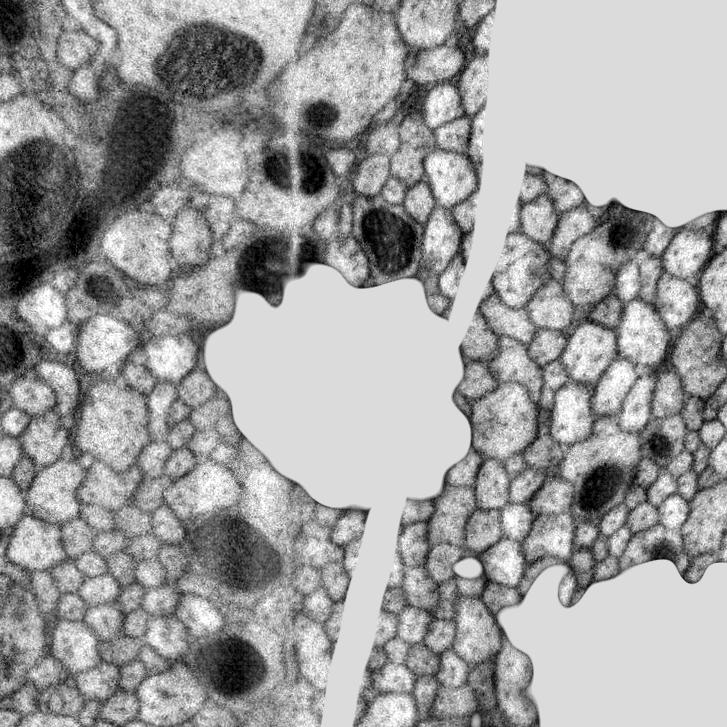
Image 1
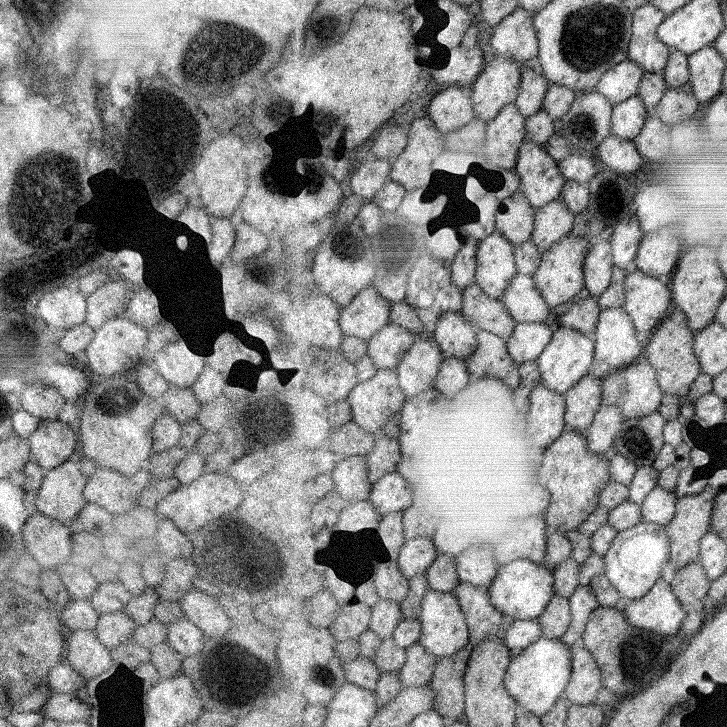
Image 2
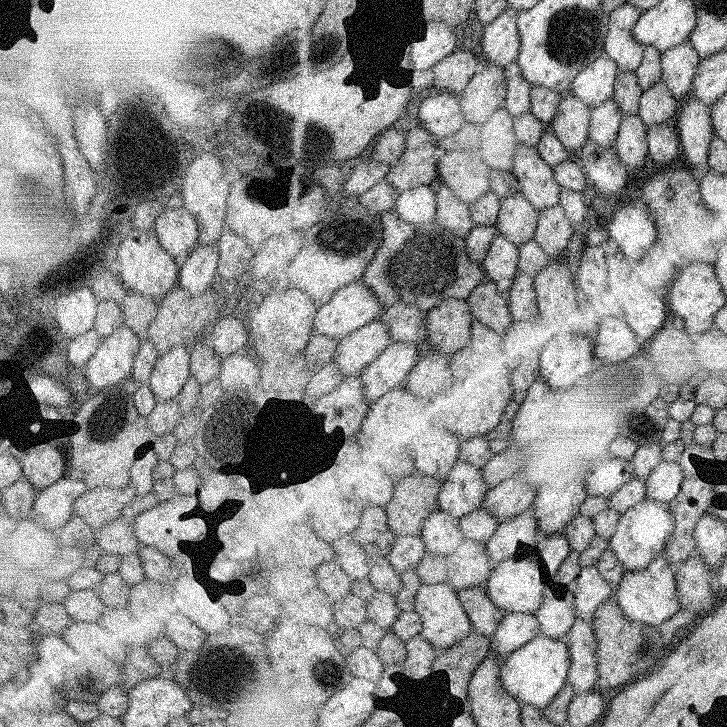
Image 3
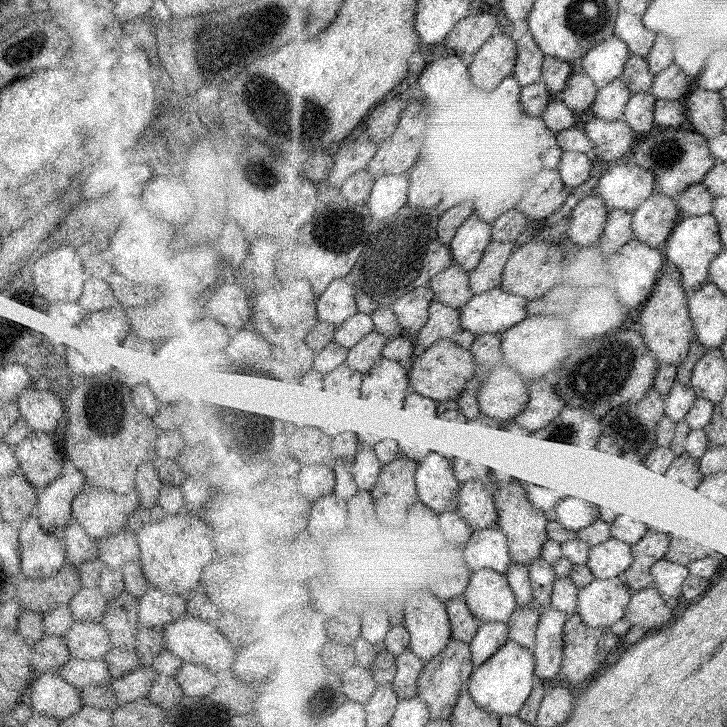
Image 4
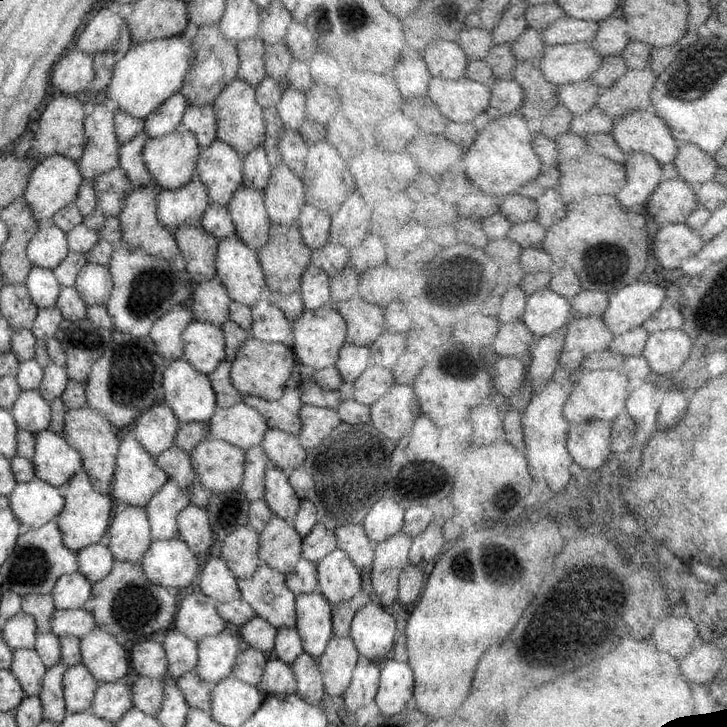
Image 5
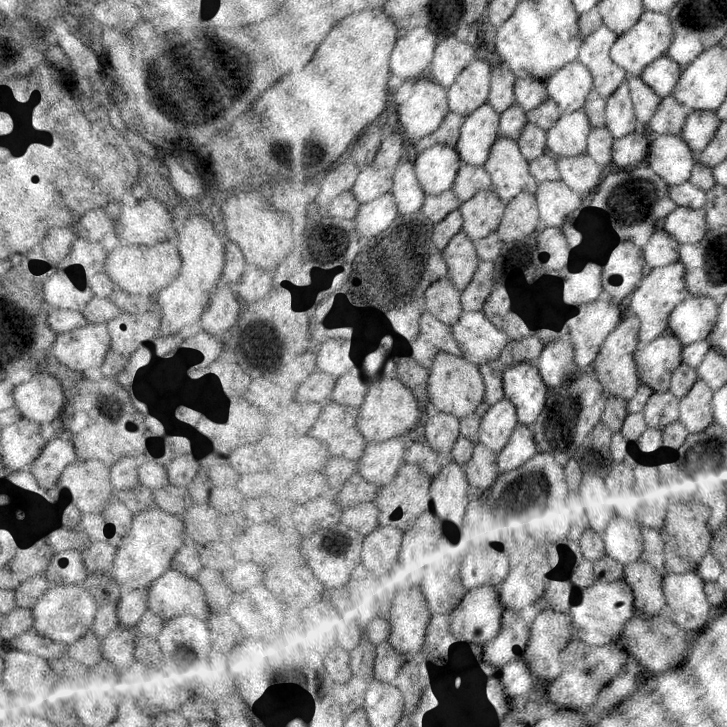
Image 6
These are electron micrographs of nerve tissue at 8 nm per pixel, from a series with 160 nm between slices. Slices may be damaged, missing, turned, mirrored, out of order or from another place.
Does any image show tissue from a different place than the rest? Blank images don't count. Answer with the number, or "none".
none

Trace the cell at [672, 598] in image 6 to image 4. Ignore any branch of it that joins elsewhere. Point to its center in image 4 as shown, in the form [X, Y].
[671, 574]

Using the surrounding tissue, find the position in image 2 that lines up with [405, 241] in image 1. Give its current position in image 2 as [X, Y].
[414, 243]

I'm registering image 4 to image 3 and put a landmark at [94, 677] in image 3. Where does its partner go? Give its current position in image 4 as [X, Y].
[94, 725]

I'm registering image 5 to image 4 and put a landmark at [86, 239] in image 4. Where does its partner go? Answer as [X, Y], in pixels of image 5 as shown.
[649, 384]

